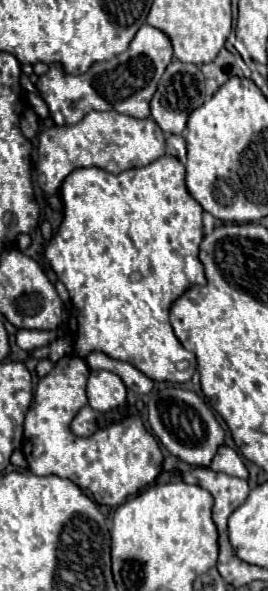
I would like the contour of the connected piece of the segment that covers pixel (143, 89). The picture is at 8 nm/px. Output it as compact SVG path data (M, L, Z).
M144 24L136 32L128 50L122 52L120 56L108 62L98 62L86 74L80 76L68 74L60 64L52 64L50 70L44 76L40 76L36 88L46 100L50 117L58 126L78 124L90 110L116 110L132 118L148 118L150 98L170 60L172 60L170 38L166 38L162 30Z

